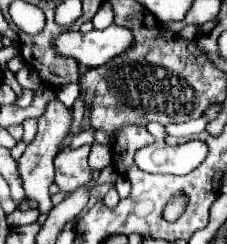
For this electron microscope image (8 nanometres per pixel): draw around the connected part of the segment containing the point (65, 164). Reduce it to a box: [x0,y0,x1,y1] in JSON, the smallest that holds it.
[55,144,91,192]

